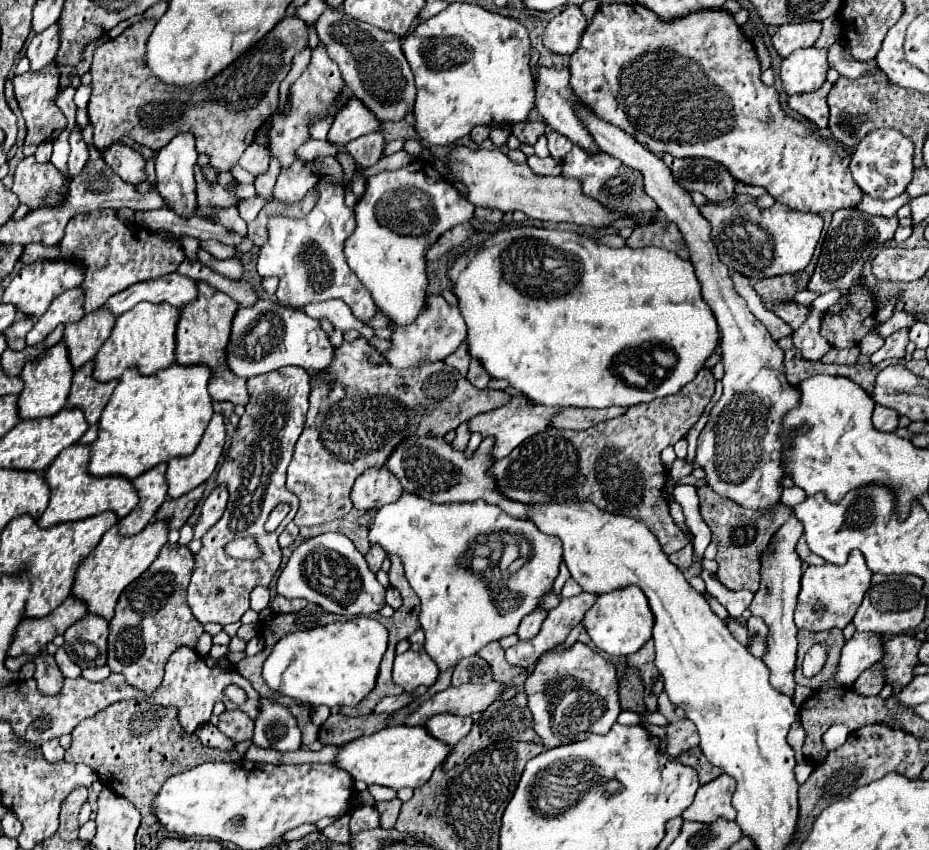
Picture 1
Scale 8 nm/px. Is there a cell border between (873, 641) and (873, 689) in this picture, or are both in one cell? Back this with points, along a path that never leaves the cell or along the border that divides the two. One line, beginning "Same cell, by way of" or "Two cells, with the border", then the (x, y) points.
Two cells, with the border (852, 689), (854, 682), (862, 672), (865, 672), (875, 663), (879, 663)

